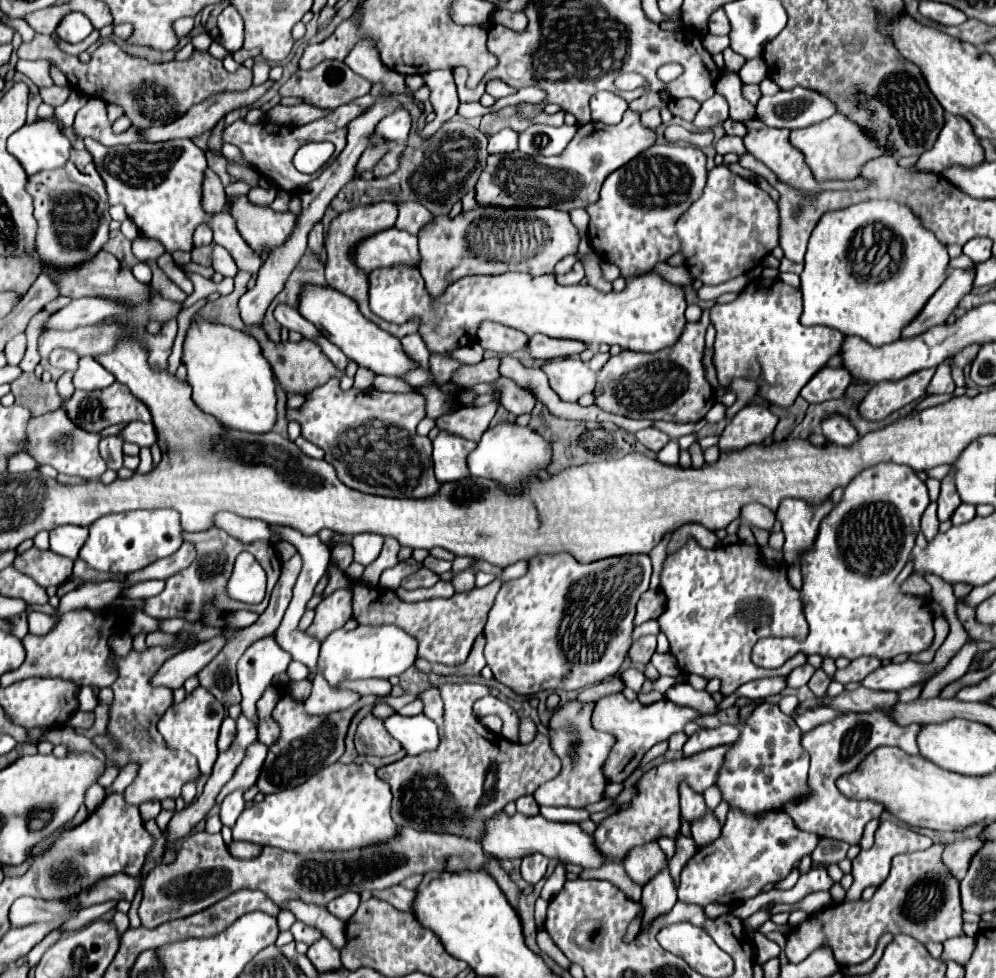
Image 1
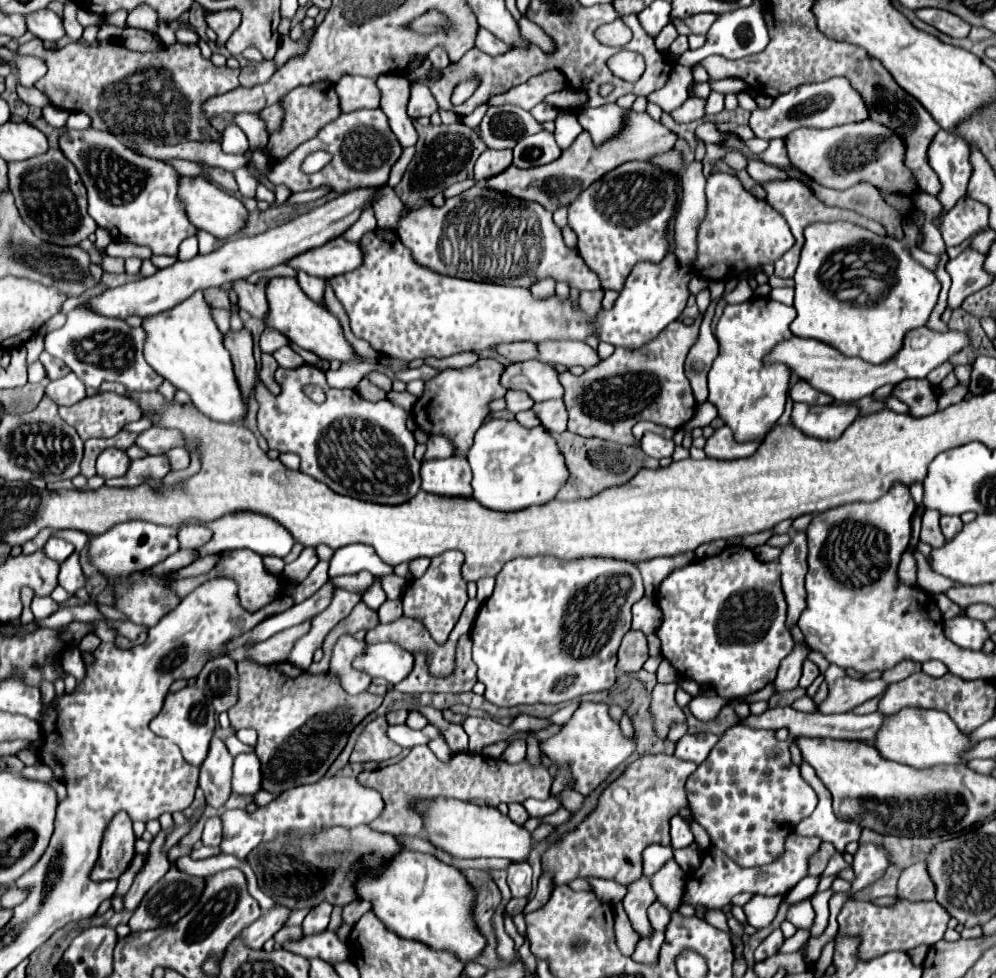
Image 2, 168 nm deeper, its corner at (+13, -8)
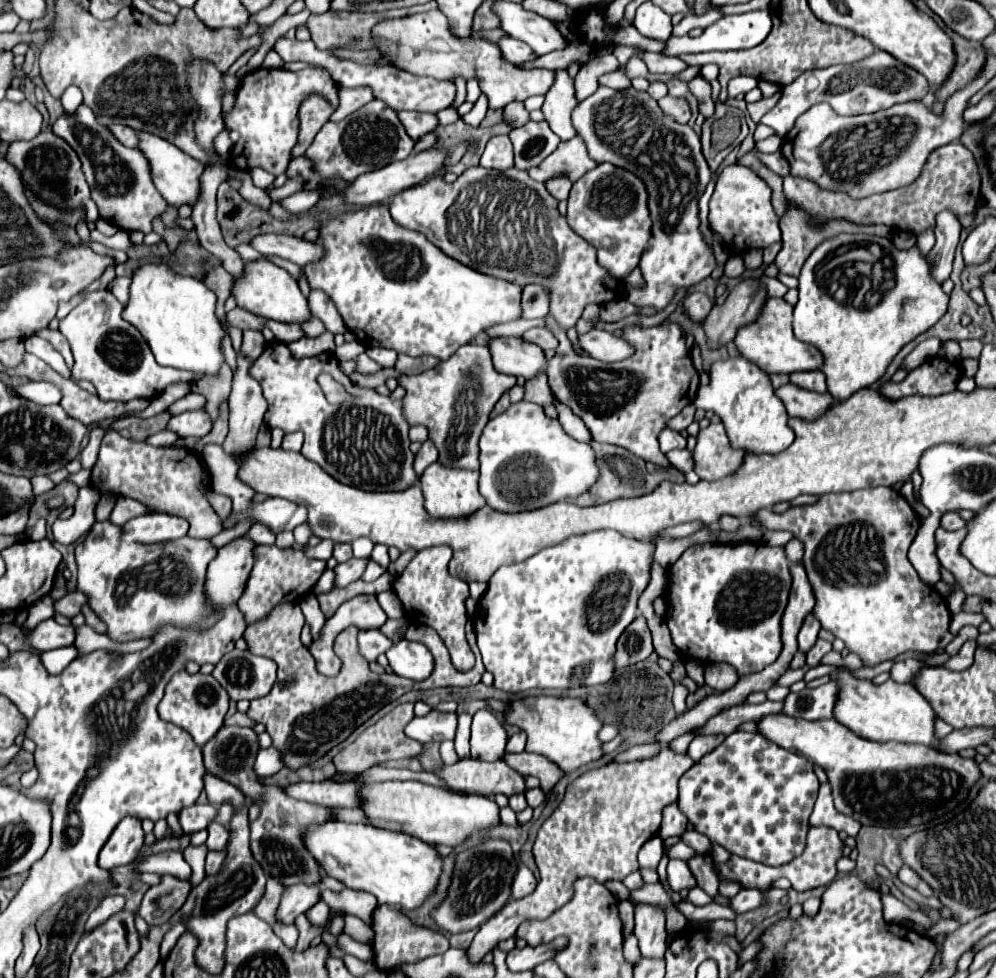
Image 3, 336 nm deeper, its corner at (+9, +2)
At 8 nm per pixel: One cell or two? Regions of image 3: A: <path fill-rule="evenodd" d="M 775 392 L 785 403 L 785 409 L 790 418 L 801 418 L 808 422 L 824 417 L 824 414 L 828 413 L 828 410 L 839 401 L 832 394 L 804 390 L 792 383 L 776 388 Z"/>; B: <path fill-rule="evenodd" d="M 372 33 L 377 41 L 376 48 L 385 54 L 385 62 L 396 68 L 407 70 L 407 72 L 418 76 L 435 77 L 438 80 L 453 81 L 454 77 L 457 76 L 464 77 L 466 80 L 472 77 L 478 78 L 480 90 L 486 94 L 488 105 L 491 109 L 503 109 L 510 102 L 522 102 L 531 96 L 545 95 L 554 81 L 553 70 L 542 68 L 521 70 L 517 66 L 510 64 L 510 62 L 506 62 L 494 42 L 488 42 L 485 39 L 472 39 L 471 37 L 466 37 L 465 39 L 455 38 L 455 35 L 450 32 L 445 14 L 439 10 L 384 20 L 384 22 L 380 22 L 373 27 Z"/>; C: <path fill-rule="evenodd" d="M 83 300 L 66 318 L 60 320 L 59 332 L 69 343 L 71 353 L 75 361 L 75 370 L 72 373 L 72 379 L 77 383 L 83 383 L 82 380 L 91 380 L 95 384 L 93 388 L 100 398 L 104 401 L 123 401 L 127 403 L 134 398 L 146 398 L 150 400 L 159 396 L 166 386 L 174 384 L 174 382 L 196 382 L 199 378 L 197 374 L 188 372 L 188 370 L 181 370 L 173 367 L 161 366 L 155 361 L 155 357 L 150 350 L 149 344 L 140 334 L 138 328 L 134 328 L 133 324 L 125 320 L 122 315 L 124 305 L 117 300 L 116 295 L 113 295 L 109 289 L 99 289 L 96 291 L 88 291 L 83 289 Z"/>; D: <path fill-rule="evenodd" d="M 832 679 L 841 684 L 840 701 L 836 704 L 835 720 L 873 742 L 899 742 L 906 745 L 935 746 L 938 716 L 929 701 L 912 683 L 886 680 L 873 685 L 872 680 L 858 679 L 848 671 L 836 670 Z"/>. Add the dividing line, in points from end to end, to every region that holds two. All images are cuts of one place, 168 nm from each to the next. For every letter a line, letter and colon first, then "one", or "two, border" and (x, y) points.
A: one
B: one
C: one
D: one

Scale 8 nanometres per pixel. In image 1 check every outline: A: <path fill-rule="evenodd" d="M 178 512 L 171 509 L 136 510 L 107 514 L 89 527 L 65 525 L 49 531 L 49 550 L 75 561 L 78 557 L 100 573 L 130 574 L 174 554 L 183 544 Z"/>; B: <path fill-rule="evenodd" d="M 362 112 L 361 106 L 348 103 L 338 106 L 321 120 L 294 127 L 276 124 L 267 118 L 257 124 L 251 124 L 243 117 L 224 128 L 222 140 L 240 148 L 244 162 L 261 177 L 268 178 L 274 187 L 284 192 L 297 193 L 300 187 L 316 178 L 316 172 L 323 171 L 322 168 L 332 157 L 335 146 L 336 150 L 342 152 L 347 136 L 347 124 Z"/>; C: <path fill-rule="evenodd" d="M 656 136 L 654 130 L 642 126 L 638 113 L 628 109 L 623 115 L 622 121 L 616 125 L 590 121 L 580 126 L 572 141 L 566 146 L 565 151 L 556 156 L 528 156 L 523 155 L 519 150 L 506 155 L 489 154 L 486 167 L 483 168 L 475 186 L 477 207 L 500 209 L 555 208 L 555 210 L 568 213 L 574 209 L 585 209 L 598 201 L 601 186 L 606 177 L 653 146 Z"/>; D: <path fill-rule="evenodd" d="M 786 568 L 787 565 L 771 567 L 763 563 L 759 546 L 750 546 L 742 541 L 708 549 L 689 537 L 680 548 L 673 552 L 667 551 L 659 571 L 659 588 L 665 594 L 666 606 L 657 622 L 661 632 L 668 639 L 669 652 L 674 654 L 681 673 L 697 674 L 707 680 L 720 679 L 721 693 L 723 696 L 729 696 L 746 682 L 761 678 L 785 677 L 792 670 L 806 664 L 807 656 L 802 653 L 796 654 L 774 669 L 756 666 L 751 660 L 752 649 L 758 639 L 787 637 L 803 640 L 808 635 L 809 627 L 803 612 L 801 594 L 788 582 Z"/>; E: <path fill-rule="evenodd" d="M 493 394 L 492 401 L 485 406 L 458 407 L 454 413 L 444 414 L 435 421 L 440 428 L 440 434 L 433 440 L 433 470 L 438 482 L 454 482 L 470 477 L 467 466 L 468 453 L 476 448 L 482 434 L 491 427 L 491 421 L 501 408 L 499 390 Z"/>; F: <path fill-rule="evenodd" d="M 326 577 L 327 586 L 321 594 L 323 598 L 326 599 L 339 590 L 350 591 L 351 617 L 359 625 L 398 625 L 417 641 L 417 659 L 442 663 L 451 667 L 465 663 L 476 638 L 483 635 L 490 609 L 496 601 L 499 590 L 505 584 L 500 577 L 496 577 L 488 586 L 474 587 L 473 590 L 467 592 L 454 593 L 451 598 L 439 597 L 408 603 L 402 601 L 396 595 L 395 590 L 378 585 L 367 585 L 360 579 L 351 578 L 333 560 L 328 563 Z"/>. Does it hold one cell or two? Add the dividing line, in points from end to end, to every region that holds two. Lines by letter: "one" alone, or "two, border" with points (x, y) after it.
A: two, border (88, 527), (85, 541), (79, 549), (79, 556)
B: two, border (334, 146), (329, 140), (308, 141), (295, 152), (292, 165), (299, 171), (314, 173)
C: one
D: one
E: two, border (440, 430), (445, 429), (471, 439), (476, 443)
F: one

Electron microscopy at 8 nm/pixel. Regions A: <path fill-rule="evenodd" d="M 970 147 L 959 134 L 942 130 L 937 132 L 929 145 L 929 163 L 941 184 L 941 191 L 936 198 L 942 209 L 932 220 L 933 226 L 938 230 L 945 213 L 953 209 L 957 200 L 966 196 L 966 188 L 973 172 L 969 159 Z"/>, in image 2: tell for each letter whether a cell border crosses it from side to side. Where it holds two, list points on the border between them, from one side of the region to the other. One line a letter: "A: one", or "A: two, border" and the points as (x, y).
A: one

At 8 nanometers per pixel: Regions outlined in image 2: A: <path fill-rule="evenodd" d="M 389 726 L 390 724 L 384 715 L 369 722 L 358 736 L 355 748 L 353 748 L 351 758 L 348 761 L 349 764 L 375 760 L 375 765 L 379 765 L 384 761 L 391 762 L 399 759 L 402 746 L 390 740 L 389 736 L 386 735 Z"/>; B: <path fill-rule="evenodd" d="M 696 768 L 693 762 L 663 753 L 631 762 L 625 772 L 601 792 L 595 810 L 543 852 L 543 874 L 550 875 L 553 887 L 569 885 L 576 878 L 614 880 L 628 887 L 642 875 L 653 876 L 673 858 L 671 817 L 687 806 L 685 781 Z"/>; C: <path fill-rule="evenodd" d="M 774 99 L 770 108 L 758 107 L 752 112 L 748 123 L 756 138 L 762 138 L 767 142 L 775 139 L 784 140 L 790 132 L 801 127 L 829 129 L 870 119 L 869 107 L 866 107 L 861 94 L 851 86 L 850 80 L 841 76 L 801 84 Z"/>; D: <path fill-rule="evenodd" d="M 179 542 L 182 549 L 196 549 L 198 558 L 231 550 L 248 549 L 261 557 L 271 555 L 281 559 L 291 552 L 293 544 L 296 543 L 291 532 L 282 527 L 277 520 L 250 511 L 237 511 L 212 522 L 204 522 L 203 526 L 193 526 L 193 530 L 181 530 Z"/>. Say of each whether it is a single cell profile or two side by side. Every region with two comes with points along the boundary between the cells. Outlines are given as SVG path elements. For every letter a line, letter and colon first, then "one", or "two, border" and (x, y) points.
A: one
B: two, border (669, 847), (660, 843), (651, 843), (641, 853), (641, 869), (643, 874)
C: one
D: two, border (203, 523), (212, 533), (210, 538), (196, 549)

